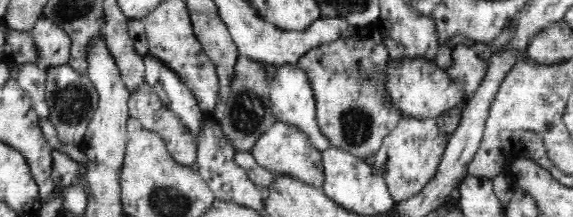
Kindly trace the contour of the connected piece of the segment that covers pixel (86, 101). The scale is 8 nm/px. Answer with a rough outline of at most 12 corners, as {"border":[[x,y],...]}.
{"border":[[68,63],[46,70],[59,142],[82,145],[99,96]]}

